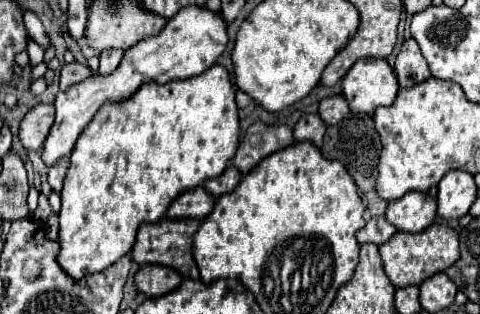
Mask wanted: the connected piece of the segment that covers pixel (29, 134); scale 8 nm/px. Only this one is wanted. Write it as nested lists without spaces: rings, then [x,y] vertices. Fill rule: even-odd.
[[[37,104],[33,106],[27,116],[23,118],[21,122],[21,128],[19,128],[19,138],[21,138],[21,144],[27,148],[27,150],[41,150],[51,126],[53,126],[53,120],[55,120],[55,106],[53,104]]]

